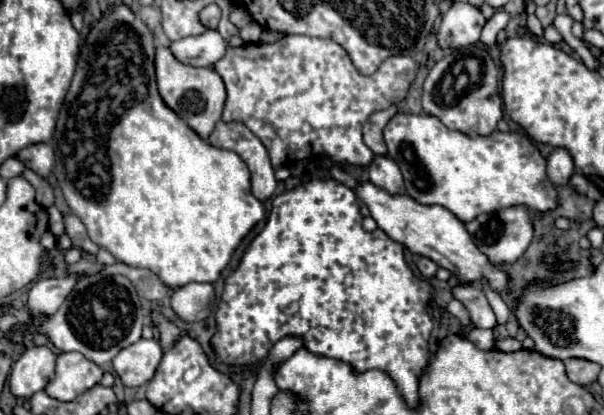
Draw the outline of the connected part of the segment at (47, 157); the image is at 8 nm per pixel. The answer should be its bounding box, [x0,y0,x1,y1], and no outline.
[16,144,54,178]

